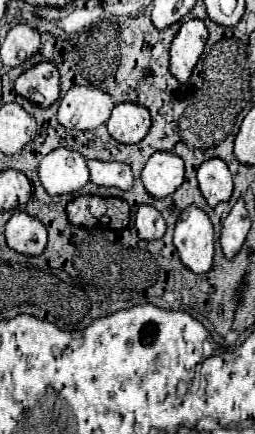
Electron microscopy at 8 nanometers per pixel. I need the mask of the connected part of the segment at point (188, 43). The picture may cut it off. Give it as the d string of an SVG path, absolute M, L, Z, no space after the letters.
M189 19L181 23L169 49L169 71L177 81L185 83L189 79L195 63L203 53L205 41L207 27L201 19Z

